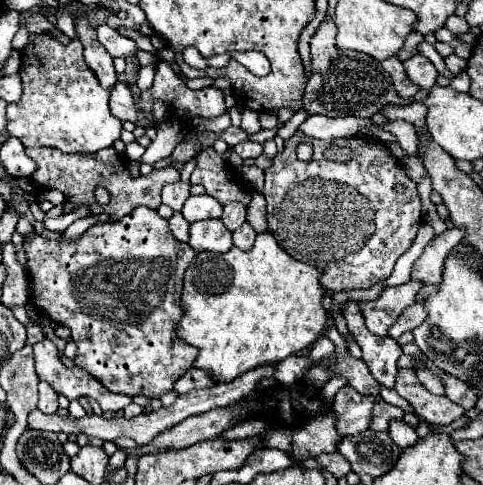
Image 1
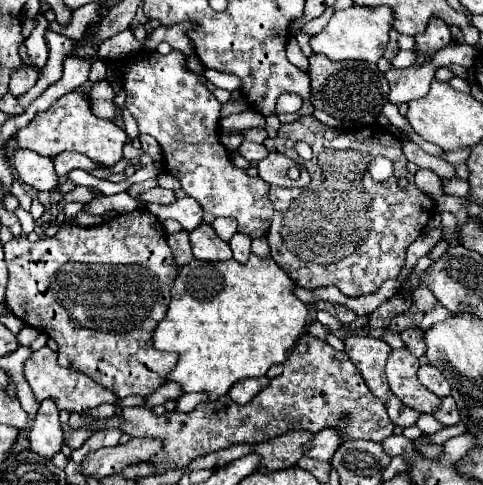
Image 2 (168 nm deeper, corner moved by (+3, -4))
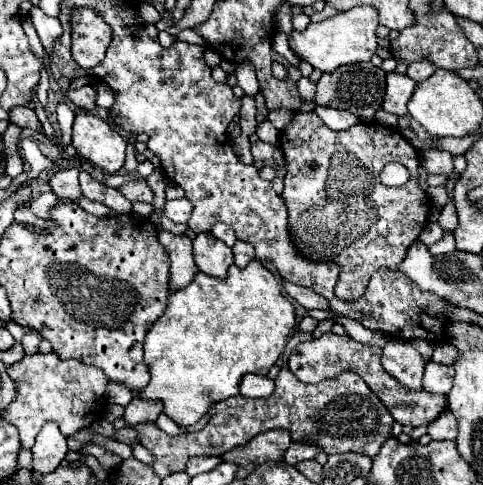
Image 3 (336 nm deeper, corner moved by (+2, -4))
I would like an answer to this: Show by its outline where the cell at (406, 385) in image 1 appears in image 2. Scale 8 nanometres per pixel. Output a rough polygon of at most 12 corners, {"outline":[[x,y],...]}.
{"outline":[[406,350],[386,364],[390,390],[412,410],[434,414],[440,398],[416,378],[420,364]]}

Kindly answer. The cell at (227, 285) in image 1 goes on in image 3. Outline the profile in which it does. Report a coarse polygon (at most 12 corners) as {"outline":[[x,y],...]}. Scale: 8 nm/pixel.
{"outline":[[259,260],[169,294],[143,348],[177,426],[265,376],[295,324]]}

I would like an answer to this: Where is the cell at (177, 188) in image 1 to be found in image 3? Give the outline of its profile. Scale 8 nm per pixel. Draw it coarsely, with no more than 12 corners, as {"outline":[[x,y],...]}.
{"outline":[[131,180],[119,192],[131,202],[153,202],[145,182]]}

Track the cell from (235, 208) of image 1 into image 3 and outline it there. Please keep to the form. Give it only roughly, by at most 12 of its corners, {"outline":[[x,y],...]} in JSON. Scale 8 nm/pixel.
{"outline":[[217,224],[211,230],[215,238],[233,246],[237,238],[227,224]]}

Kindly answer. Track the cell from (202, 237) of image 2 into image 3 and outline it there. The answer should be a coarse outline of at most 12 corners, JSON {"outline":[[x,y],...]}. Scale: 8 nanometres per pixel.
{"outline":[[209,232],[193,240],[199,272],[221,280],[231,248]]}

